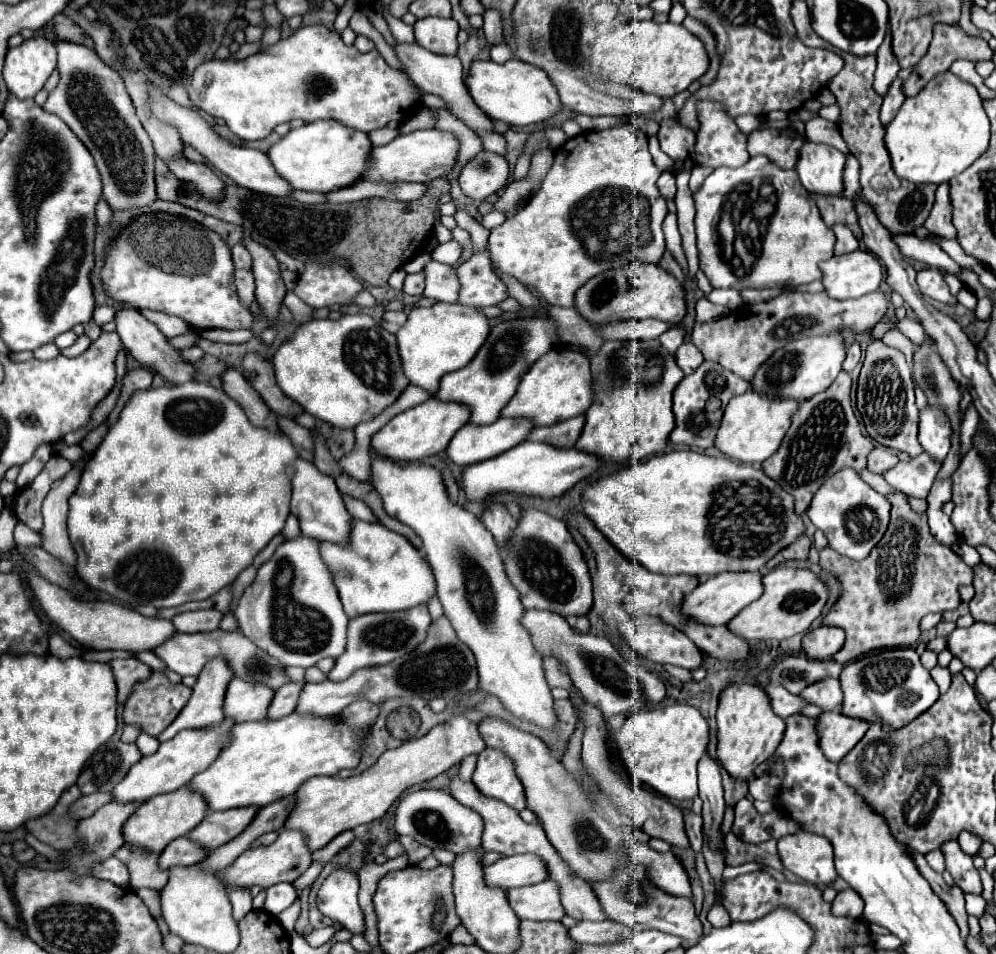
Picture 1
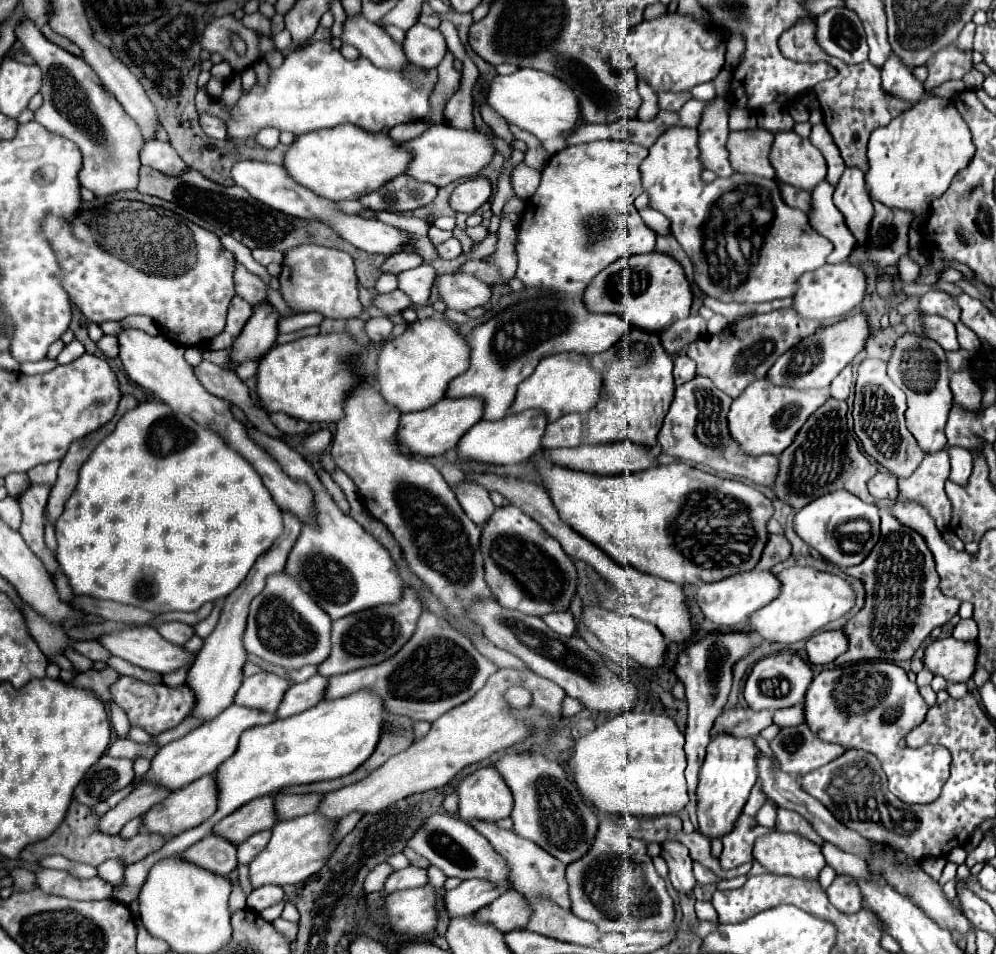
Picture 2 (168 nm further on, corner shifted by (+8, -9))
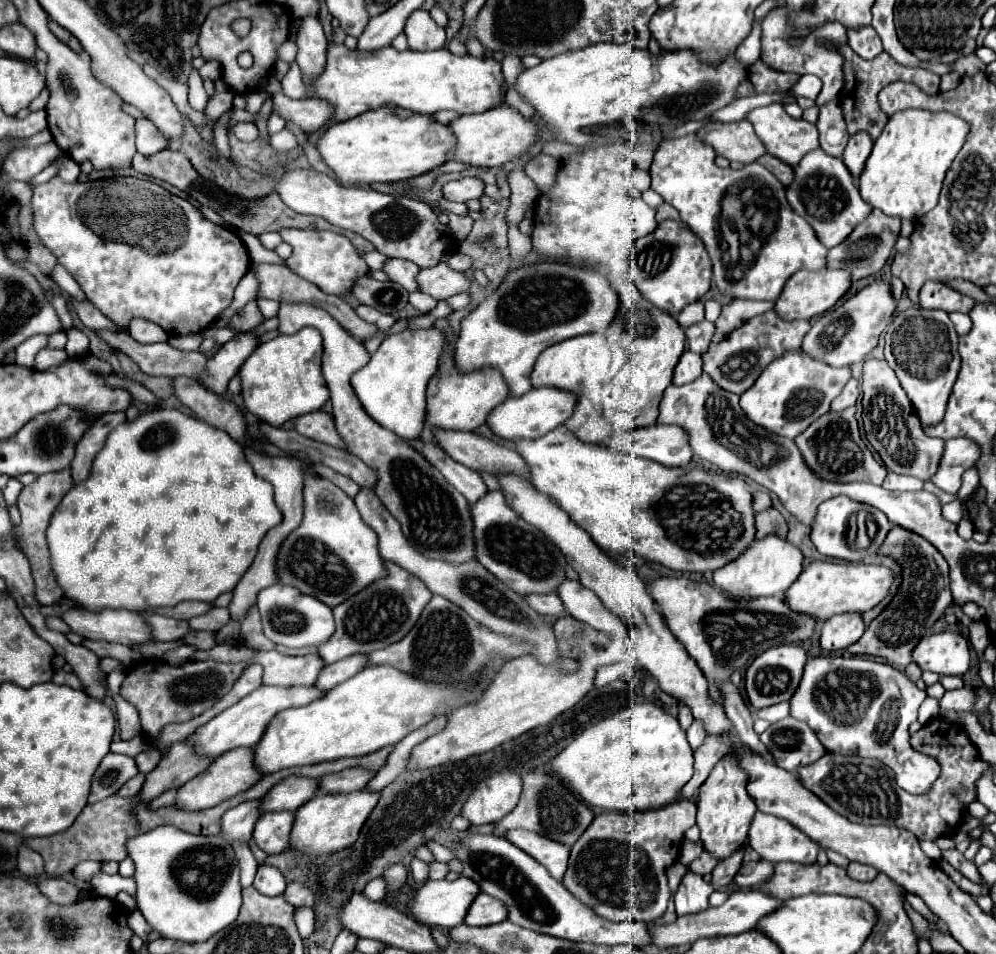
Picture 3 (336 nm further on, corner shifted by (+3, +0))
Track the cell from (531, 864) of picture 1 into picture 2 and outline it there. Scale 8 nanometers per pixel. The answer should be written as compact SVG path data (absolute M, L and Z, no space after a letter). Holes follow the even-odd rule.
M470 879L444 893L444 907L450 919L466 917L468 913L476 913L484 905L492 903L500 895L502 891L498 887L490 887L480 879Z

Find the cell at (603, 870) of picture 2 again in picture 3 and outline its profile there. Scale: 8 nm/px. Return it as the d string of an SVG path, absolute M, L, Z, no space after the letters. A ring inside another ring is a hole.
M677 800L665 808L633 816L623 812L599 814L571 848L569 868L563 878L565 888L605 920L657 920L665 914L671 898L665 872L679 856L685 830L695 824L695 812L693 800Z

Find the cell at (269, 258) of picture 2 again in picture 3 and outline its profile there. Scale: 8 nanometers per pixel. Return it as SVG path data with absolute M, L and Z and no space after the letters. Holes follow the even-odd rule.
M265 232L265 234L259 236L259 240L261 240L261 244L263 244L265 248L269 248L269 250L275 250L275 248L283 242L277 232Z

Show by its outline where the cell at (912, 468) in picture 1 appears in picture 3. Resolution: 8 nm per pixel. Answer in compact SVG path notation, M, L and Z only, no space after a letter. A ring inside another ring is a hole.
M953 438L945 442L945 452L941 456L941 464L931 476L929 482L933 482L937 488L941 488L947 494L957 494L961 486L961 474L975 464L979 458L979 448L967 440L967 438Z

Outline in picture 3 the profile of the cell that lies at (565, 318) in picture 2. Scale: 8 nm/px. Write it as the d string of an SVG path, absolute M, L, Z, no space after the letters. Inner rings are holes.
M559 262L521 266L461 322L455 366L461 374L497 368L509 386L509 396L523 396L533 388L529 374L545 348L583 334L603 334L611 326L617 308L617 292L597 270Z

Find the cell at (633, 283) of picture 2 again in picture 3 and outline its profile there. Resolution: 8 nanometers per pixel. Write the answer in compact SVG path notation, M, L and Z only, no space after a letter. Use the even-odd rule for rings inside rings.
M667 220L655 228L653 234L635 240L629 256L629 272L637 284L641 296L655 308L661 308L669 316L677 316L687 304L693 304L711 286L711 260L705 252L703 242L683 224Z

